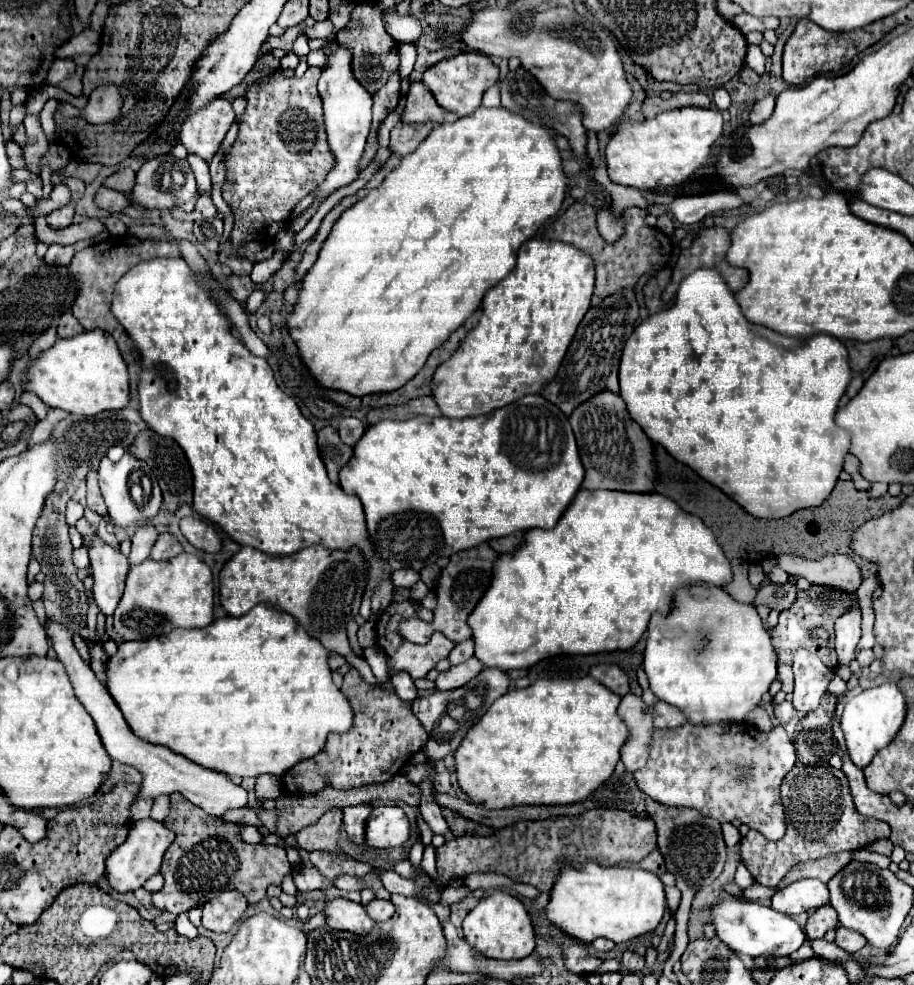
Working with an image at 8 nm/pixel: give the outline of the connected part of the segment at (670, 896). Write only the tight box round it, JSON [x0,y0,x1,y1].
[665,887,681,914]

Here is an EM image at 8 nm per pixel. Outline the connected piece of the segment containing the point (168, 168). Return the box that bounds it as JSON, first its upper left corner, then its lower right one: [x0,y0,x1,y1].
[132,154,198,210]

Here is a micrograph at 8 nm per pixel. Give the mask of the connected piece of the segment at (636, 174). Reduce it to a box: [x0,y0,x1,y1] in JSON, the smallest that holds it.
[606,108,722,190]

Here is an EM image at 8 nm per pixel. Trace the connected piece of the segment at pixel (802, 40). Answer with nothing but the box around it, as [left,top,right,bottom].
[782,20,846,86]

